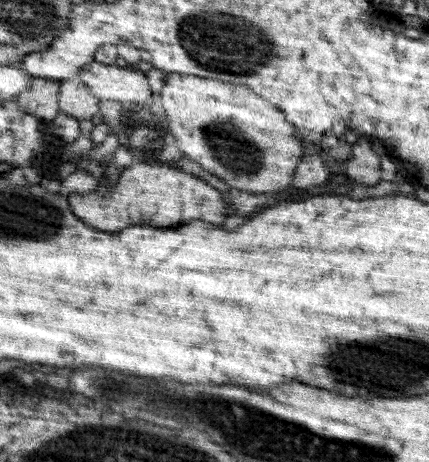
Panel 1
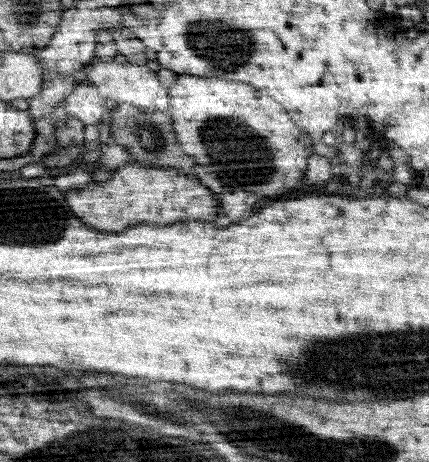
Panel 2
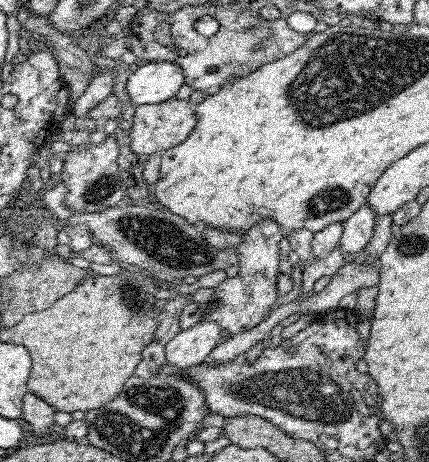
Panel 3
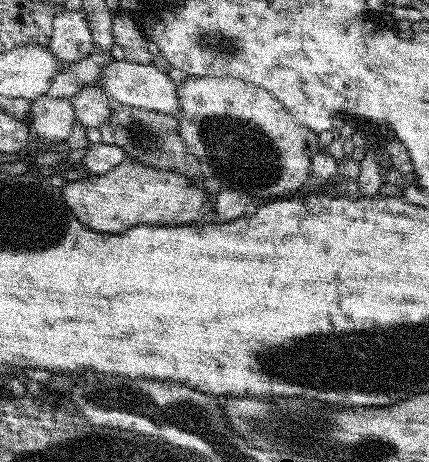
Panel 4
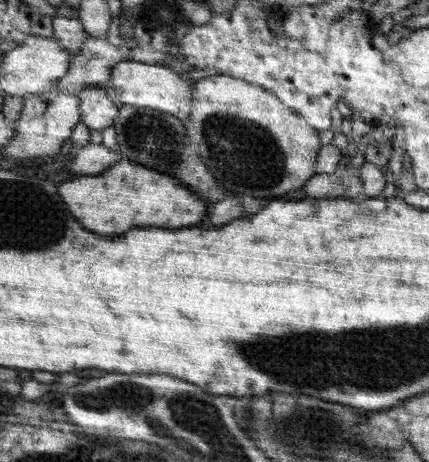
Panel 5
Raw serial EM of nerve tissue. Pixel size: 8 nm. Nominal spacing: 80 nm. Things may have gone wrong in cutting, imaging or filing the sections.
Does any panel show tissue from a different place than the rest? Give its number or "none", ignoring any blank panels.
3

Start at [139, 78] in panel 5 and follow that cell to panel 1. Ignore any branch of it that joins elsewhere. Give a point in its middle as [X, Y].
[107, 82]

